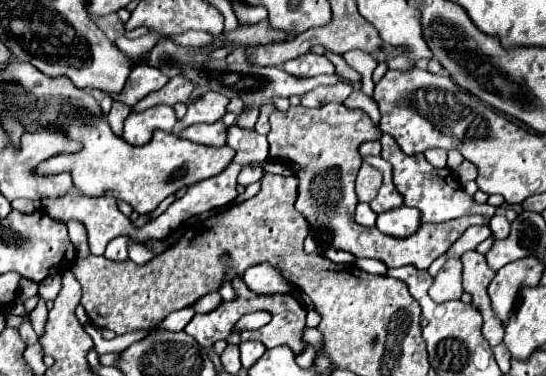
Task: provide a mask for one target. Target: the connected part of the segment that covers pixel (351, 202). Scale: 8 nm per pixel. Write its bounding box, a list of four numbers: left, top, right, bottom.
[269,104,489,268]

